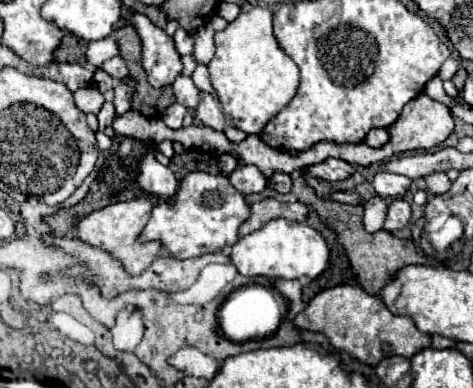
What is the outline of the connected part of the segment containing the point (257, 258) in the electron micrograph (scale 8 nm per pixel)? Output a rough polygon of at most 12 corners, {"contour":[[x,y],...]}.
{"contour":[[272,219],[240,237],[240,275],[314,279],[328,245],[306,223]]}

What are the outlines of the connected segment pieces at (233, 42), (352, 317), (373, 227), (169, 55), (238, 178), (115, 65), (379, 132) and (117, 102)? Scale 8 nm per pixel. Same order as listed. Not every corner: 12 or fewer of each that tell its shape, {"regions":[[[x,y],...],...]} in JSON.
{"regions":[[[254,7],[216,33],[208,75],[252,135],[290,103],[300,71]],[[358,285],[320,291],[308,331],[376,365],[430,345],[410,317],[392,315]],[[378,195],[364,203],[364,229],[380,231],[388,211]],[[130,13],[142,67],[154,89],[172,85],[182,61],[172,37],[146,15]],[[254,165],[238,167],[230,183],[242,193],[260,193],[266,177]],[[120,55],[102,65],[108,75],[124,79],[126,63]],[[374,129],[366,137],[370,147],[382,147],[388,141],[386,129]],[[124,79],[114,89],[116,115],[124,115],[132,103],[132,81]]]}

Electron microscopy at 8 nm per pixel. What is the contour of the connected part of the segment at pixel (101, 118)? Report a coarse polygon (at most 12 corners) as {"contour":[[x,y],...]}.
{"contour":[[104,103],[98,113],[98,131],[114,137],[114,107]]}

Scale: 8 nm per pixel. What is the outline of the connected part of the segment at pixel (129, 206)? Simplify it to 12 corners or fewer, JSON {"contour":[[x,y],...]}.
{"contour":[[154,197],[92,211],[74,237],[114,255],[130,275],[158,257],[138,243]]}

